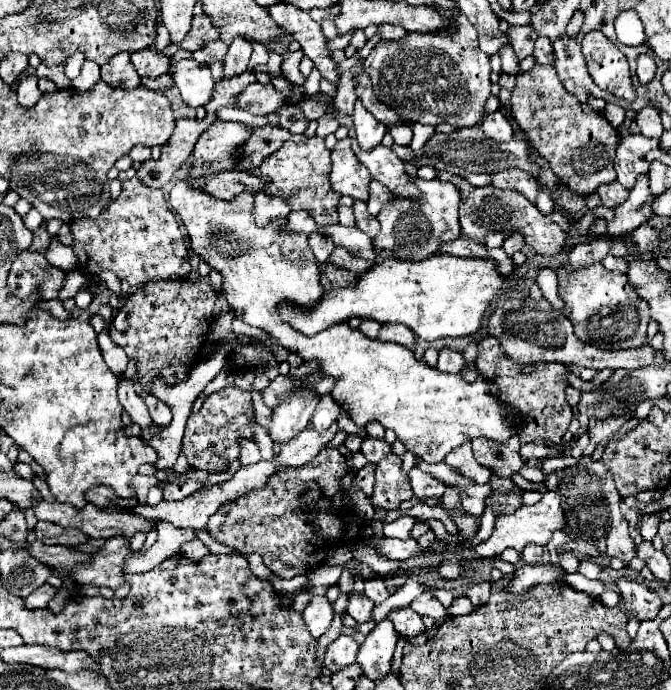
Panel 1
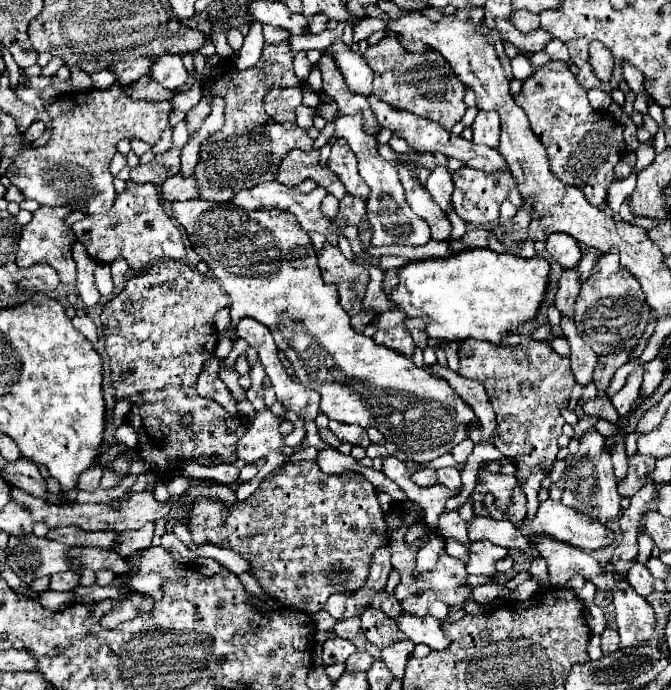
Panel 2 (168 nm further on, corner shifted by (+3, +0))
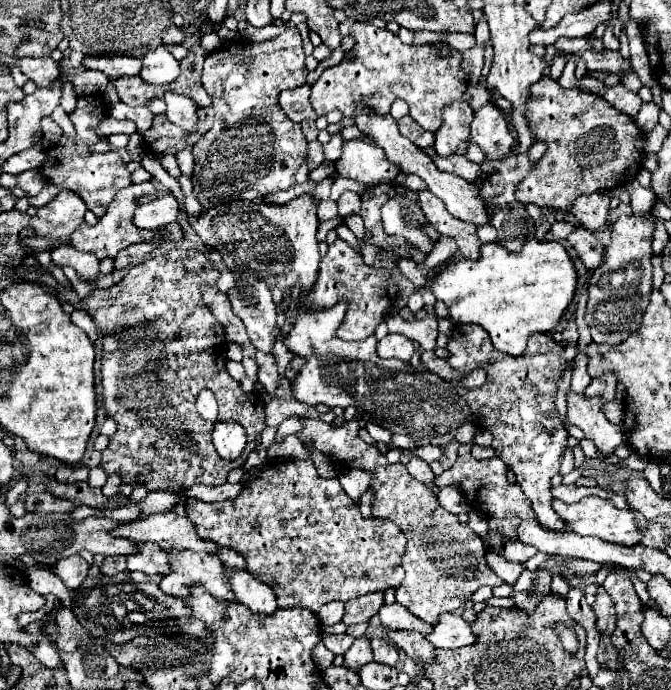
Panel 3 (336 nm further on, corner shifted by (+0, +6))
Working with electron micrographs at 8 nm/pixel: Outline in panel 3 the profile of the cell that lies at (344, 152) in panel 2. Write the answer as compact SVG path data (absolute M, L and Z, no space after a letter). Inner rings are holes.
M348 140L342 144L342 154L336 160L336 172L356 182L374 186L396 178L400 168L386 160L380 146L370 146L360 140Z

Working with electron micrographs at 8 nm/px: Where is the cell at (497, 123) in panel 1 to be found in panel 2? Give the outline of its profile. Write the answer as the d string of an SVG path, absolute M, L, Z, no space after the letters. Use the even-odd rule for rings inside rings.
M479 112L475 122L471 124L471 132L473 132L475 144L485 144L489 148L497 148L499 134L501 134L499 114L497 112Z

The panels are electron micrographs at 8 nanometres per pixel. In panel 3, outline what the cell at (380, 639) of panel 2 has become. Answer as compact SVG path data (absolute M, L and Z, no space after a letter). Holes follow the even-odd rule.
M384 628L384 632L412 660L422 660L424 664L434 662L434 646L424 636L420 636L418 632L414 632L414 630L396 632L396 630L386 630L386 628Z

